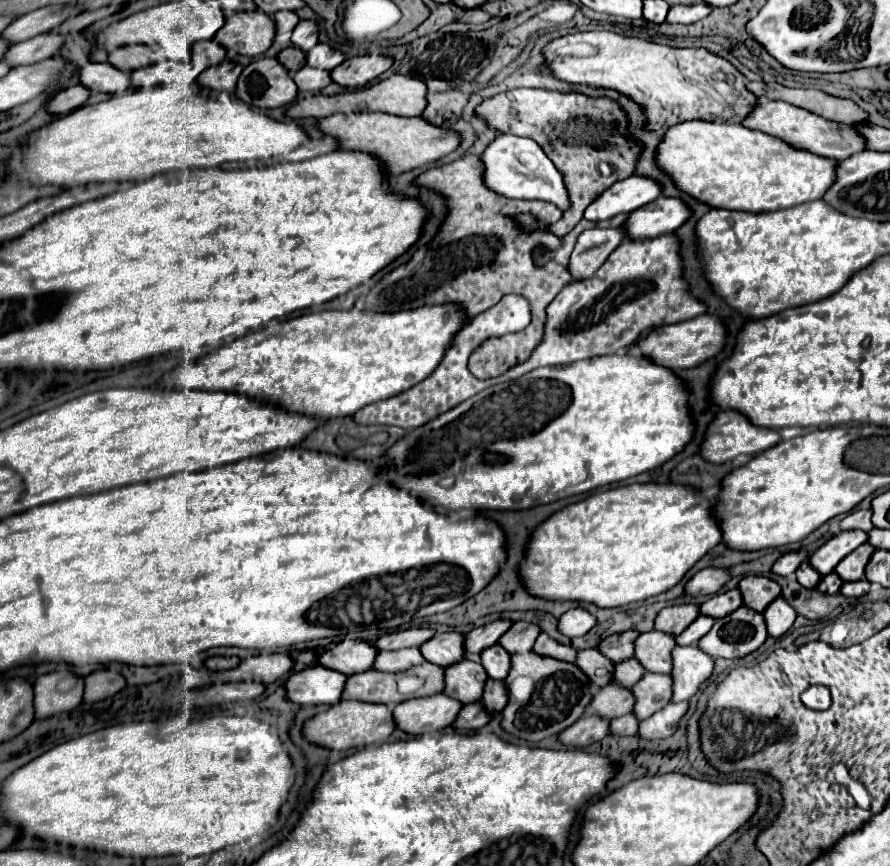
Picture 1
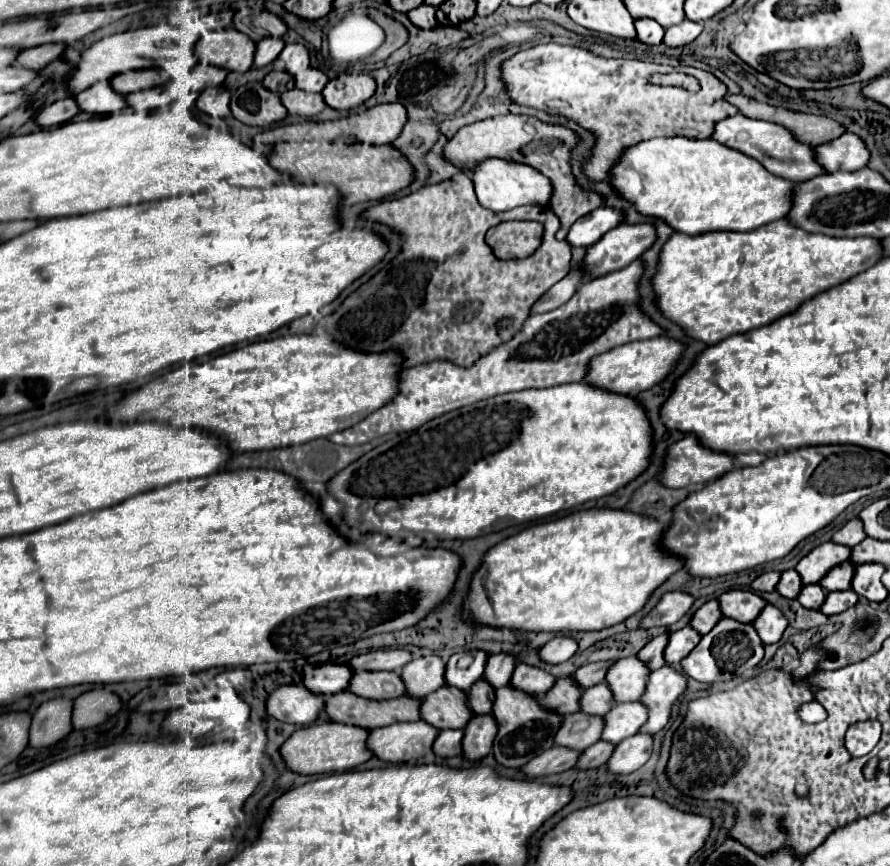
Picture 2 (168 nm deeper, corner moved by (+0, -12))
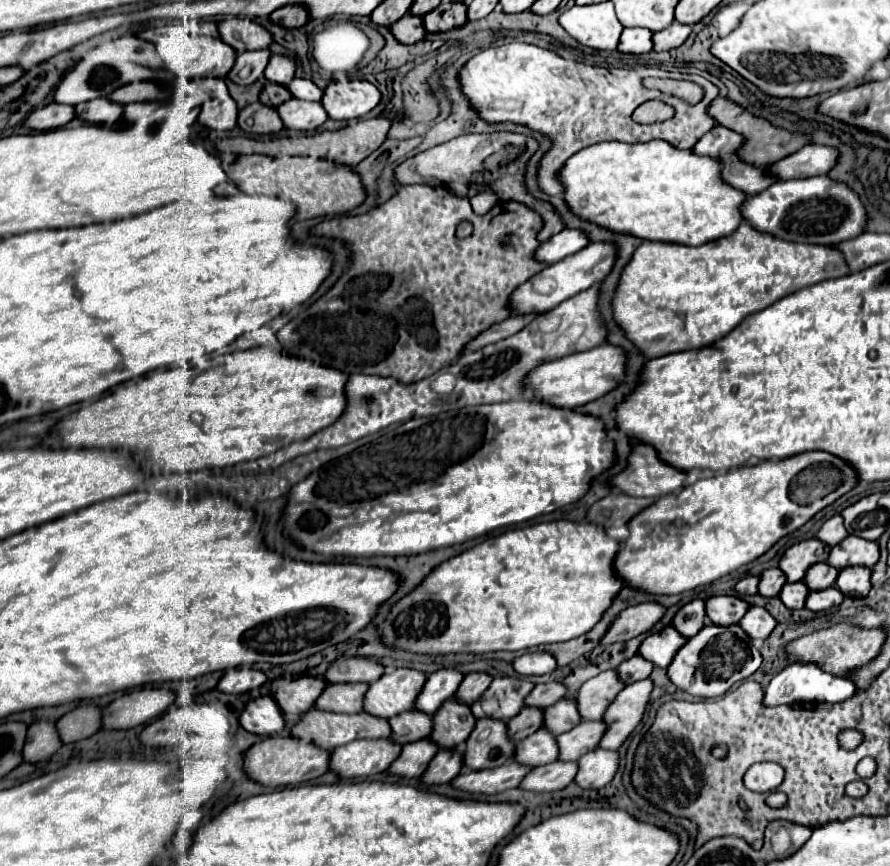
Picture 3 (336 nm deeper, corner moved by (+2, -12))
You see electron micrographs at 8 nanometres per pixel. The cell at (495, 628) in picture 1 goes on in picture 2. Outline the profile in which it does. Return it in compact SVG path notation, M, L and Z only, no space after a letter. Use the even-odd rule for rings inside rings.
M474 652L470 666L462 670L462 668L458 668L458 654L454 654L446 662L446 674L444 674L446 686L456 686L458 690L468 690L482 676L486 658L488 656L484 652Z

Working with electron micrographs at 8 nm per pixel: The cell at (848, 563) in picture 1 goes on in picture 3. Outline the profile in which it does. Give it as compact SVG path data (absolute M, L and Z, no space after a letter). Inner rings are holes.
M826 562L824 564L814 564L804 582L810 586L810 590L826 590L830 586L834 586L838 580L838 570L834 566L828 566Z

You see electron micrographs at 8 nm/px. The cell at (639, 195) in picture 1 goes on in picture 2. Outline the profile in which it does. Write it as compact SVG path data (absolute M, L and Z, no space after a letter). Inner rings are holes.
M596 208L594 212L586 214L578 222L574 222L572 230L568 232L566 242L570 246L592 246L598 242L608 230L616 228L622 222L622 212L614 208Z

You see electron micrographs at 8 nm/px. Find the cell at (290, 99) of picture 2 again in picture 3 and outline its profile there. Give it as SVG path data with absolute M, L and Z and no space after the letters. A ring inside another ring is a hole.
M290 98L282 102L282 106L278 106L276 110L284 126L294 128L294 130L314 130L322 126L328 118L320 102L308 102L308 100L298 100L298 98Z

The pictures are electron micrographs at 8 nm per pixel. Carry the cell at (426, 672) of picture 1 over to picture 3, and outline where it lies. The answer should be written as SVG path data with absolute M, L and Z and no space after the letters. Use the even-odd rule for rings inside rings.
M308 710L304 718L292 728L296 738L312 738L326 750L334 750L358 738L386 738L392 734L386 718L358 712L358 714L336 714L324 710Z

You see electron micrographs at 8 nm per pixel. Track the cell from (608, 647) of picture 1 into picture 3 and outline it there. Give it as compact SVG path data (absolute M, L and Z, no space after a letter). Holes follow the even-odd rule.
M548 682L548 684L538 684L530 696L526 698L526 706L540 706L540 708L548 708L550 704L556 704L558 700L562 700L568 694L568 686L564 686L562 682Z

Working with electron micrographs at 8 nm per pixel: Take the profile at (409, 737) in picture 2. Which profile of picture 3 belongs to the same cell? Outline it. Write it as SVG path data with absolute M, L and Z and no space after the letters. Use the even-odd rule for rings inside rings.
M394 738L354 740L332 752L330 770L338 772L342 778L376 776L390 768L390 764L402 754L402 748L404 746Z

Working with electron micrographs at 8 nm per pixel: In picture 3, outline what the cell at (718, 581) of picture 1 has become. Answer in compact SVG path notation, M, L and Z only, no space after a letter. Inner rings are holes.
M644 602L638 606L628 606L620 616L614 620L606 636L602 638L604 644L612 642L626 642L638 634L648 632L656 622L662 620L666 614L666 606L660 602Z

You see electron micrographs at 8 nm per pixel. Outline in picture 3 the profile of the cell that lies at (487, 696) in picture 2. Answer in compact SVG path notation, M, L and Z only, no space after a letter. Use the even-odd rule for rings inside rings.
M450 698L434 714L434 734L430 734L430 738L442 748L458 748L466 742L474 726L476 718L470 706L458 698Z

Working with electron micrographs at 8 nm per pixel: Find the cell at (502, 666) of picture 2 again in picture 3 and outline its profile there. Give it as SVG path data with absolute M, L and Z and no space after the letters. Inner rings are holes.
M470 672L462 680L462 684L460 684L458 692L456 692L456 698L460 698L460 702L472 704L474 700L478 700L488 690L490 682L492 682L490 674L486 674L486 672Z

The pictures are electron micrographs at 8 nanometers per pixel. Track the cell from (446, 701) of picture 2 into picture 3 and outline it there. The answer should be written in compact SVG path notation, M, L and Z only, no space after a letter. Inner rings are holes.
M408 710L394 718L390 718L392 724L392 738L398 738L398 742L408 744L426 738L434 730L434 714L426 714L422 710Z

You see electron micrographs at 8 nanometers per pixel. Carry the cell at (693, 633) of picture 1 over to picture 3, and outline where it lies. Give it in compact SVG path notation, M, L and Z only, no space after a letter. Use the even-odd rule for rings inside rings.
M666 626L662 632L648 636L640 644L638 654L642 654L648 662L660 668L668 668L668 664L684 644L686 644L686 638L678 630L674 630L674 626Z

